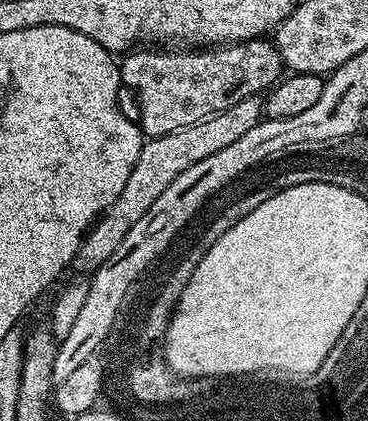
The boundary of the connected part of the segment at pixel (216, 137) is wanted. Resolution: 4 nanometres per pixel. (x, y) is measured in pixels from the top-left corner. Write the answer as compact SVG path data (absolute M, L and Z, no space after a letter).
M261 95L249 96L236 106L228 106L220 114L210 116L206 120L196 122L192 126L184 126L175 132L155 134L145 141L146 145L137 149L134 165L120 184L120 198L112 202L105 212L94 221L94 227L82 237L82 245L78 247L77 267L82 267L86 274L97 272L100 265L112 258L112 250L124 242L124 234L144 218L148 206L168 190L168 186L188 166L196 166L196 162L204 162L208 154L216 154L216 150L224 150L231 142L236 142L243 134L248 134L252 126L256 126L264 118L264 100Z

